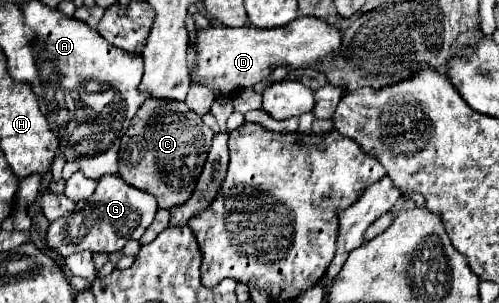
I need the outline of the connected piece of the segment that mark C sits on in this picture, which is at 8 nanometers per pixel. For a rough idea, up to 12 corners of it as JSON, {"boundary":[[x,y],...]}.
{"boundary":[[149,98],[121,138],[119,176],[183,204],[213,130]]}

